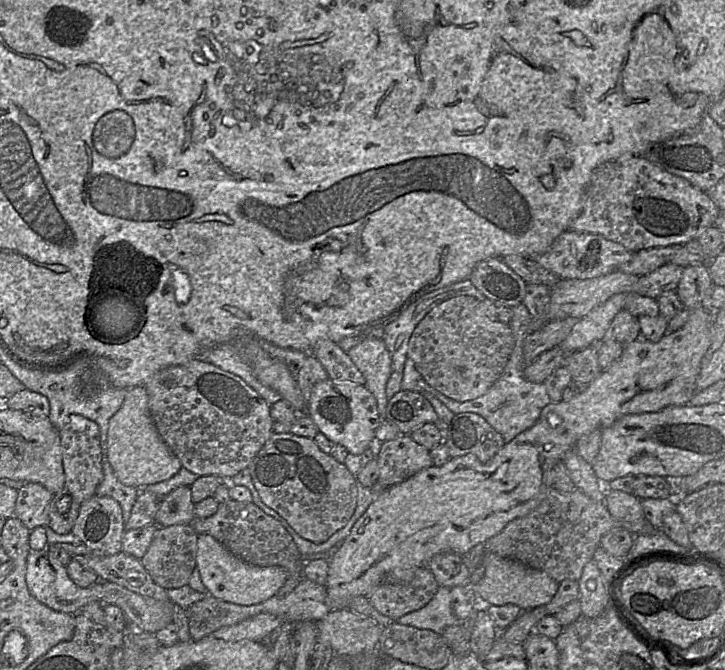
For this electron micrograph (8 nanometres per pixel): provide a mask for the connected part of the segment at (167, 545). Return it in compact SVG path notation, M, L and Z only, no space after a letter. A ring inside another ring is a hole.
M190 524L158 527L140 562L158 586L165 590L181 588L188 585L196 568L197 541L198 534Z

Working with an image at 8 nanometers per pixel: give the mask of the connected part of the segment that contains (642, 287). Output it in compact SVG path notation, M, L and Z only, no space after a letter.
M667 263L656 270L640 276L635 285L635 293L657 299L667 291L675 291L682 276L684 267Z

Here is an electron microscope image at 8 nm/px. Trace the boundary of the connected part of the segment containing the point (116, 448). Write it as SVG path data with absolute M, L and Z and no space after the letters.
M143 385L127 389L123 402L109 419L107 438L102 449L115 477L124 485L143 488L169 479L182 467L160 437L148 410L148 394Z

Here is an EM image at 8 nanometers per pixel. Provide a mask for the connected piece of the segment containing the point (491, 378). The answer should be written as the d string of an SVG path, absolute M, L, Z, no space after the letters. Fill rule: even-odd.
M458 296L450 298L433 307L415 327L408 343L407 358L414 362L416 370L421 374L425 382L443 394L444 396L459 402L474 400L487 392L493 383L500 377L504 367L514 349L514 337L509 324L490 320L484 315L480 302L474 297Z

